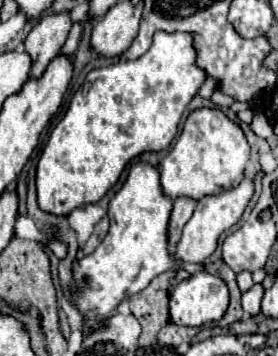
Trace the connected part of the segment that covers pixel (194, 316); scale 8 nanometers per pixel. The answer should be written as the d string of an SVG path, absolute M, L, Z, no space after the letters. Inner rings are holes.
M198 271L176 285L170 295L170 321L202 327L220 321L228 309L226 283L206 271Z

